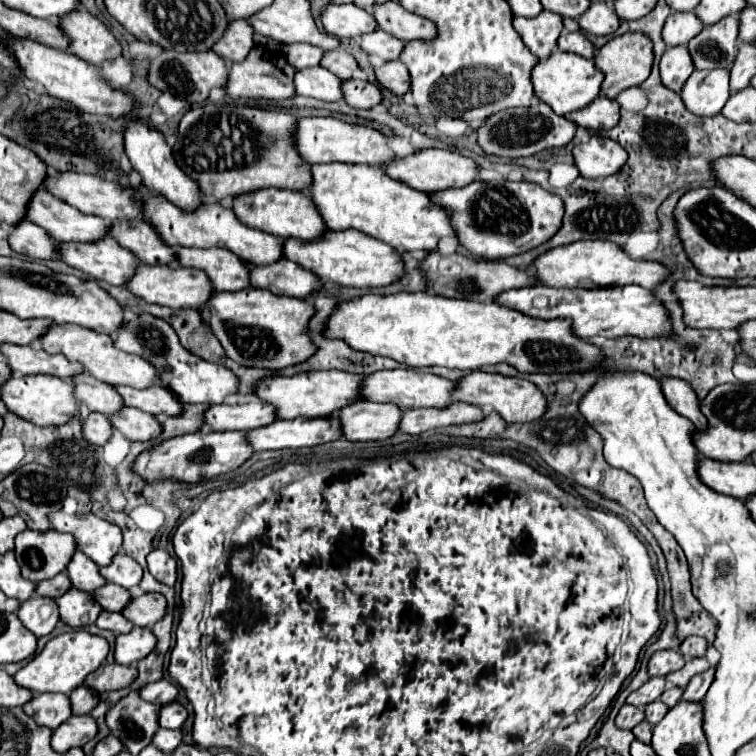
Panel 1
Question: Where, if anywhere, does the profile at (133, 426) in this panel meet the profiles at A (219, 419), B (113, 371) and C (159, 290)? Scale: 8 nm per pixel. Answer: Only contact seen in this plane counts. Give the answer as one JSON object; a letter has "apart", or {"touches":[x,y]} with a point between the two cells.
{"A":"apart","B":"apart","C":"apart"}

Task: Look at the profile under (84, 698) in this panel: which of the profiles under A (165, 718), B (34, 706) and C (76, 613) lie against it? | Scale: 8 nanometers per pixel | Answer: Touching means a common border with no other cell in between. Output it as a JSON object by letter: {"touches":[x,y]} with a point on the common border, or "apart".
{"A":"apart","B":{"touches":[70,704]},"C":"apart"}

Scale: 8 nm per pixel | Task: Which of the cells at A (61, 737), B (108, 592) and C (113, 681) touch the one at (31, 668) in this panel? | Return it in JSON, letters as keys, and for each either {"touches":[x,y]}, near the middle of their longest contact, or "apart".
{"A":"apart","B":"apart","C":{"touches":[92,672]}}

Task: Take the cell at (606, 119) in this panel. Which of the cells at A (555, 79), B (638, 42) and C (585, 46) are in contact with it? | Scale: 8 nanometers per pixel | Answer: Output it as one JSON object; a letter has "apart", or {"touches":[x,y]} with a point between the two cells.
{"A":{"touches":[582,107]},"B":{"touches":[606,97]},"C":"apart"}

